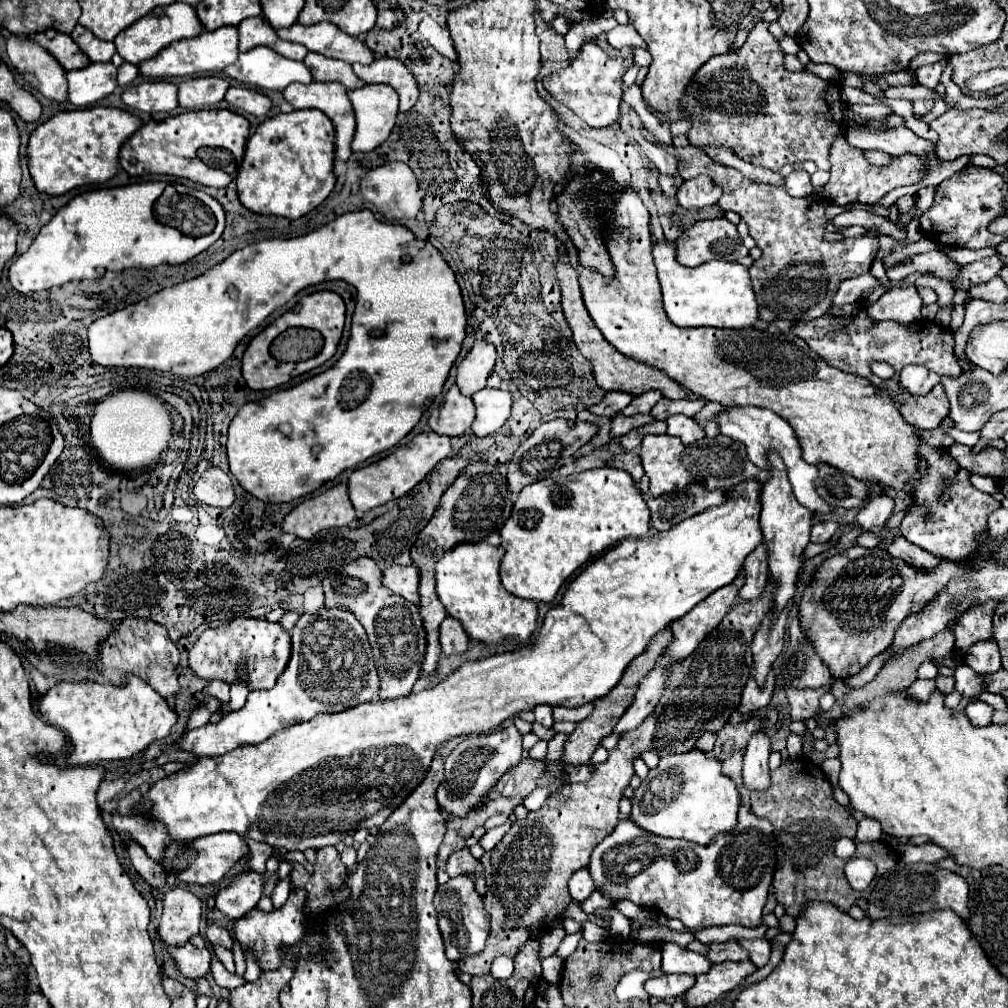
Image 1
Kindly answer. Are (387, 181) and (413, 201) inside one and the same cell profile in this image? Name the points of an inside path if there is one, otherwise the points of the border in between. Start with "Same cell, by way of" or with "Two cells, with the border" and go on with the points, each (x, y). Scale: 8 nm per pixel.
Same cell, by way of (402, 188)

